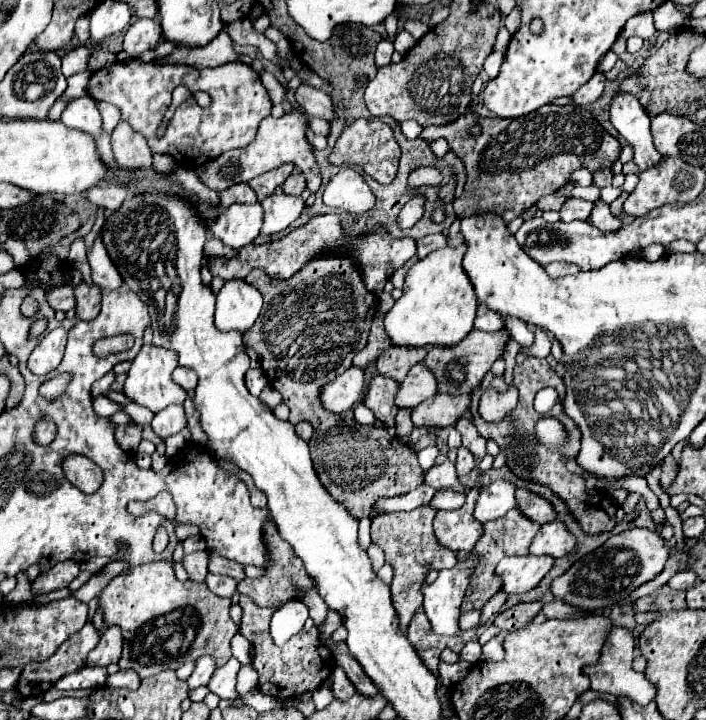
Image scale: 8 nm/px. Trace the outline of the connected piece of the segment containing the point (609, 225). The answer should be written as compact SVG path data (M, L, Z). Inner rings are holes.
M597 200L597 202L593 204L589 222L591 222L593 226L597 226L599 230L603 230L603 232L615 232L617 228L621 228L621 220L611 214L609 204L603 202L603 200Z

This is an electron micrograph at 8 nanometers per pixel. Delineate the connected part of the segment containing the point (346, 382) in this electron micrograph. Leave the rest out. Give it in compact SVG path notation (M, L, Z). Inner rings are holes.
M351 366L347 372L337 376L333 382L329 382L321 390L321 402L329 412L341 414L359 400L361 390L363 390L363 380L365 380L365 370Z

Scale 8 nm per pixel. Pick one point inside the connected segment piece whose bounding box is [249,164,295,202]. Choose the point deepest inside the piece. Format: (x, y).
(267, 183)

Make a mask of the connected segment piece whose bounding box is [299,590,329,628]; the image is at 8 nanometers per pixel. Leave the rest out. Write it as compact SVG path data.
M301 592L299 600L303 600L309 608L309 616L315 620L315 626L321 628L325 624L325 618L327 618L327 604L325 600L321 600L321 596L317 596L317 592Z

